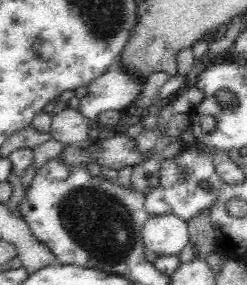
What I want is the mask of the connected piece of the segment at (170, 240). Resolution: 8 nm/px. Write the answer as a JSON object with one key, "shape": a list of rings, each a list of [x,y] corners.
{"shape":[[[173,213],[149,217],[143,226],[141,239],[145,251],[155,253],[158,258],[173,258],[179,256],[189,243],[188,224]]]}

